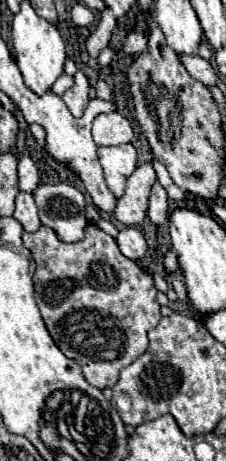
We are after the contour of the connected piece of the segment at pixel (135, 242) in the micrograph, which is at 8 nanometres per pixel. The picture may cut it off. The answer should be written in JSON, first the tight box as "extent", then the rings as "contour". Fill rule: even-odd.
{"extent":[116,227,147,260],"contour":[[[125,227],[120,230],[116,242],[119,250],[131,260],[139,260],[147,254],[147,242],[141,231],[136,228]]]}

